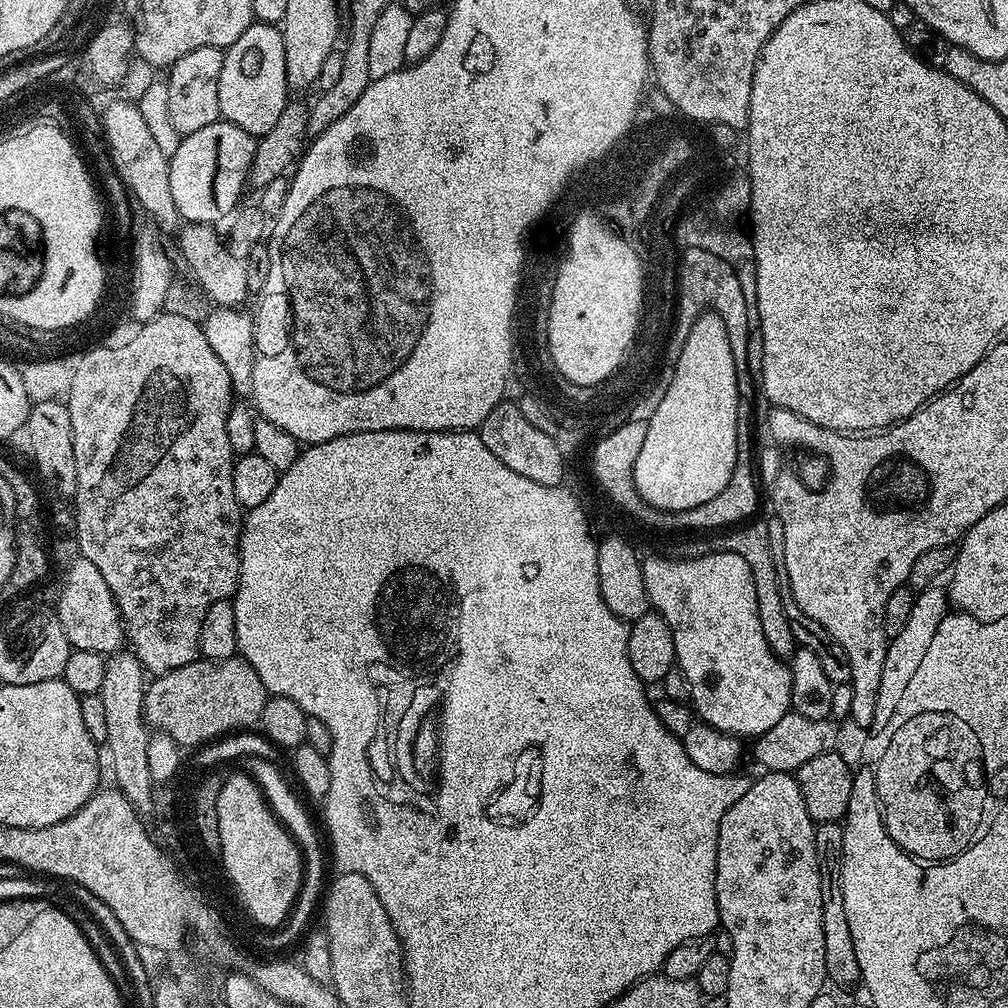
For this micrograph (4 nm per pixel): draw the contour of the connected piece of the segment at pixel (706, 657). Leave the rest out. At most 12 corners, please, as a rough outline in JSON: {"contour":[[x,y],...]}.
{"contour":[[734,552],[644,556],[649,605],[703,723],[766,734],[792,707]]}

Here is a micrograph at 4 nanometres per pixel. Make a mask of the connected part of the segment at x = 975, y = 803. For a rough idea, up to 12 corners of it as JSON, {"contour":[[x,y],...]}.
{"contour":[[904,756],[872,776],[887,833],[913,859],[951,860],[984,809],[980,770]]}

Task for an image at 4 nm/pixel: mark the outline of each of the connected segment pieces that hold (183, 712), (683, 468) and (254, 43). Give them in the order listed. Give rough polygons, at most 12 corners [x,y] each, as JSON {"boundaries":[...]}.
{"boundaries":[[[242,658],[178,666],[144,719],[184,750],[259,725],[269,692]],[[722,315],[697,318],[634,486],[662,511],[726,490],[741,396]],[[254,22],[224,53],[218,106],[259,138],[289,99],[275,24]]]}

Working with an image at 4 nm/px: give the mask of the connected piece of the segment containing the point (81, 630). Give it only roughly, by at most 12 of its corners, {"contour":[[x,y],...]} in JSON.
{"contour":[[94,562],[69,566],[54,611],[73,649],[125,647],[114,594]]}

